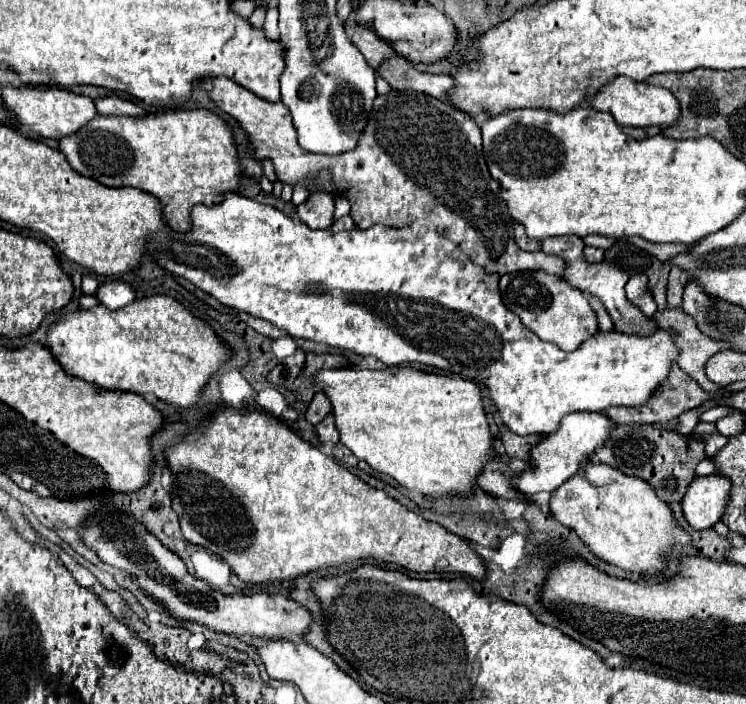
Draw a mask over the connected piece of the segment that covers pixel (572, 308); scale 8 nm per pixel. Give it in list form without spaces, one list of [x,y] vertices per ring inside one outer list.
[[[510,272],[500,278],[500,296],[504,306],[512,310],[528,330],[538,334],[542,340],[556,344],[560,350],[574,350],[582,338],[588,338],[598,330],[594,310],[586,302],[584,294],[562,278],[552,278],[550,274],[540,272]]]

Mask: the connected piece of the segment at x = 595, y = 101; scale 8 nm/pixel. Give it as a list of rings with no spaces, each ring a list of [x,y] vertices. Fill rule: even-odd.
[[[616,78],[612,86],[604,86],[604,90],[600,90],[600,94],[596,94],[596,98],[592,98],[590,104],[600,112],[610,112],[620,126],[634,126],[634,128],[650,128],[650,126],[668,128],[676,124],[682,116],[678,100],[668,90],[648,86],[644,82],[642,84],[628,82],[628,78]]]

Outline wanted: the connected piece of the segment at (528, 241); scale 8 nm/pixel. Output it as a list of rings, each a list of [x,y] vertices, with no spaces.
[[[518,222],[514,224],[514,238],[516,238],[518,248],[522,248],[522,250],[526,250],[526,252],[540,250],[538,242],[536,242],[536,240],[532,240],[532,238],[528,238],[528,236],[526,236],[526,232],[524,232],[524,226],[518,226]]]

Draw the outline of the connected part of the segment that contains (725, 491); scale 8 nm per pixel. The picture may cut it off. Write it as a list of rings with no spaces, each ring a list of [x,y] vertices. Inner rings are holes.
[[[718,474],[698,476],[692,480],[684,494],[682,510],[694,530],[712,528],[722,520],[730,498],[730,486],[730,480]]]

